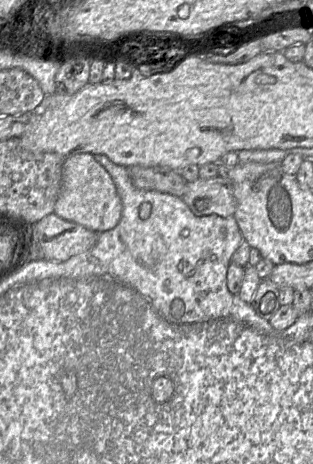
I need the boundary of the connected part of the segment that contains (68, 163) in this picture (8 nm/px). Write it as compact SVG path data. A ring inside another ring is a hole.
M79 153L66 157L54 214L95 233L102 233L114 229L119 224L122 211L123 204L115 183L105 168L95 160L94 155Z

